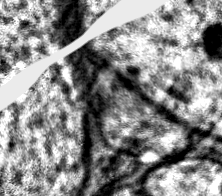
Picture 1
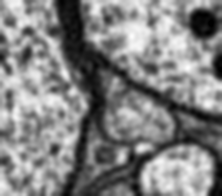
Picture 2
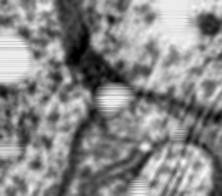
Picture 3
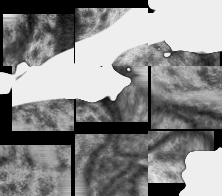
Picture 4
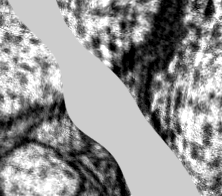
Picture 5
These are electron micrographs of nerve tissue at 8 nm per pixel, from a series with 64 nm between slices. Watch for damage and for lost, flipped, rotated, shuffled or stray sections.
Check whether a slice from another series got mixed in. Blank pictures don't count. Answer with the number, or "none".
none

